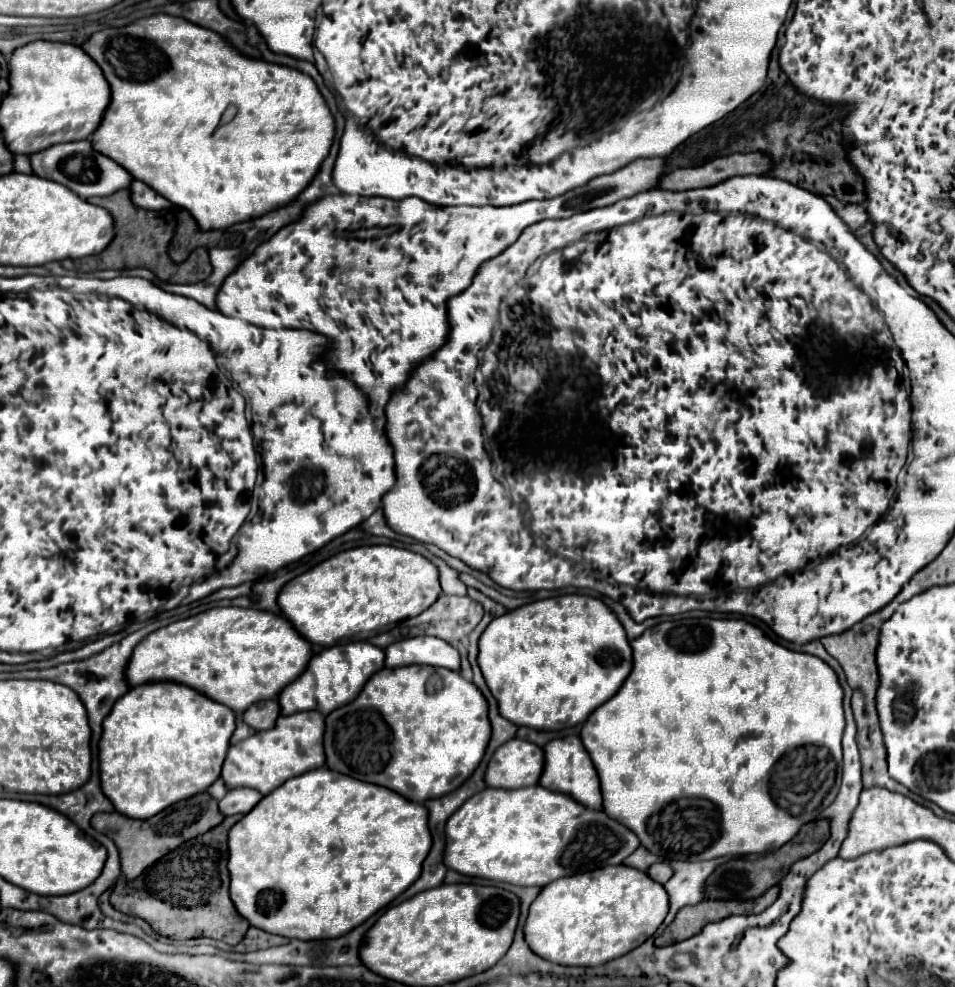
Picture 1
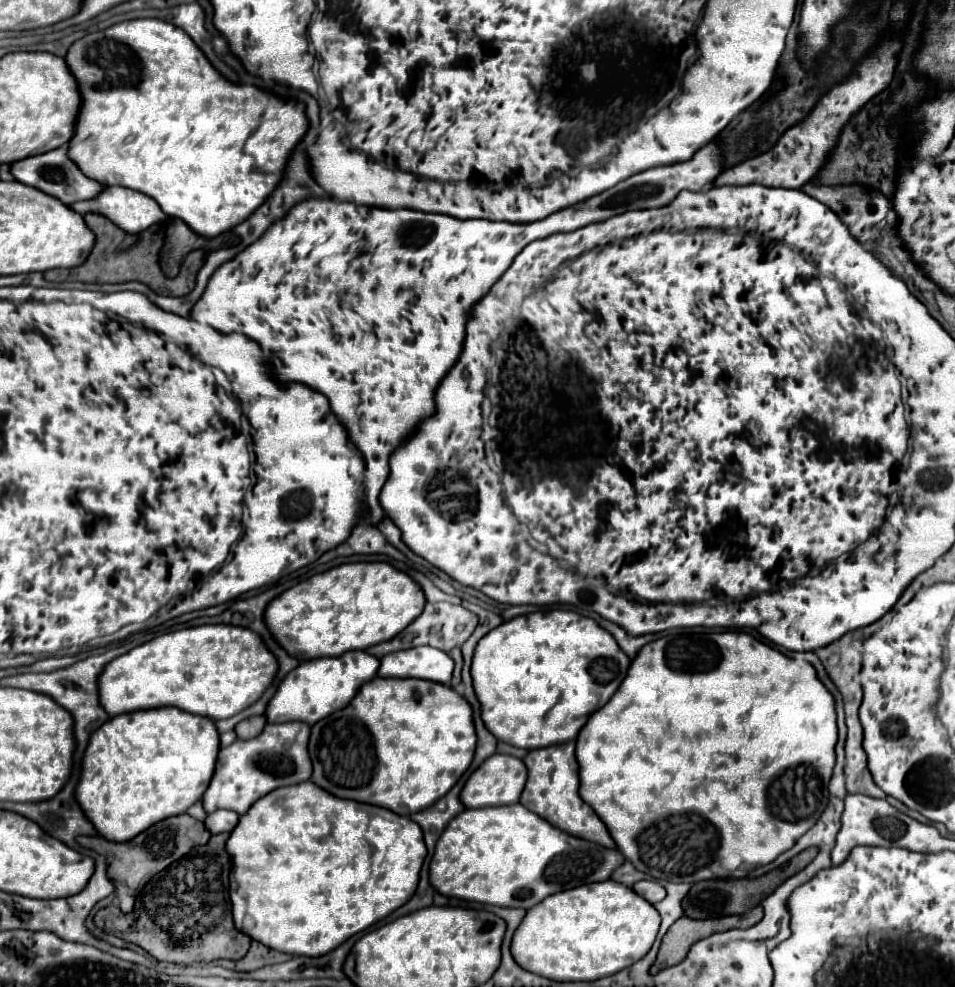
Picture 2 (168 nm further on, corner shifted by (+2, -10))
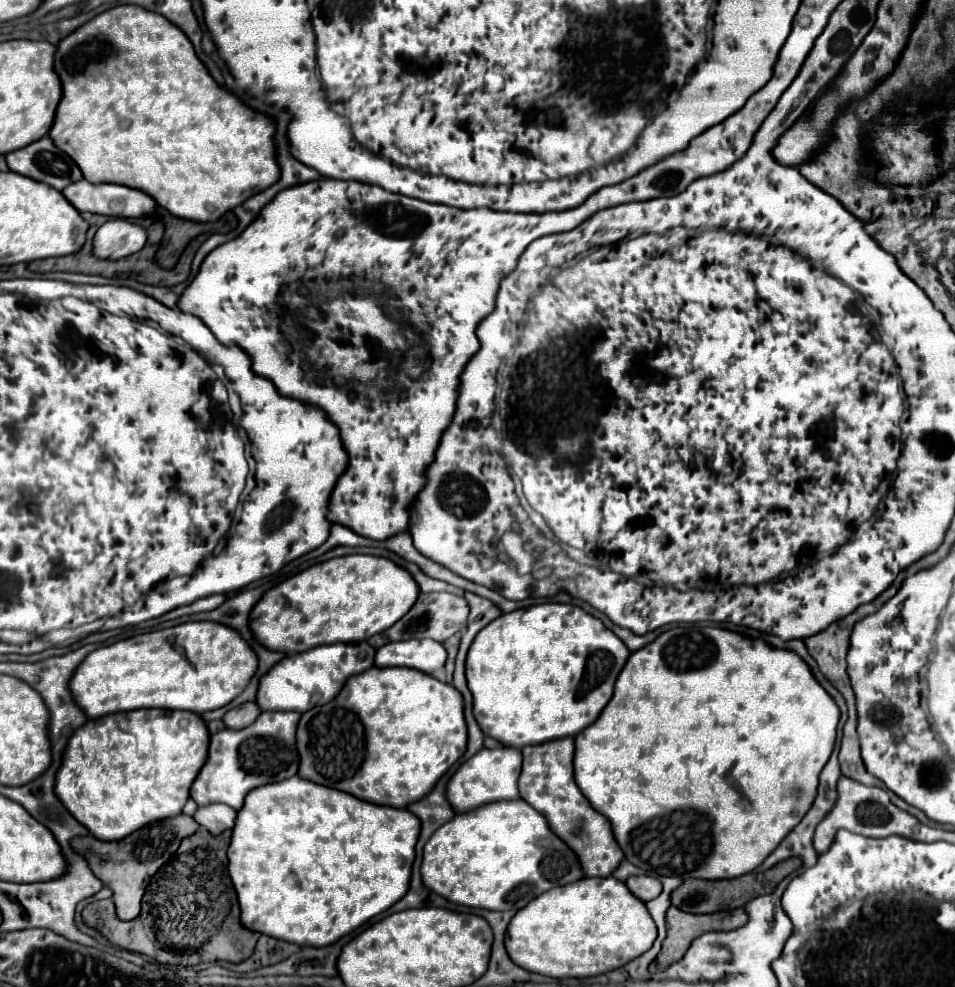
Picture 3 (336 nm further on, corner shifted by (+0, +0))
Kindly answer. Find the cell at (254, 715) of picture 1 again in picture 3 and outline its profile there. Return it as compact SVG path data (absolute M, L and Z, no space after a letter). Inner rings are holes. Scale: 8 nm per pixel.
M244 703L240 707L234 707L230 709L226 715L224 715L224 725L228 729L244 729L248 725L252 725L256 721L256 717L260 715L260 709L256 703Z

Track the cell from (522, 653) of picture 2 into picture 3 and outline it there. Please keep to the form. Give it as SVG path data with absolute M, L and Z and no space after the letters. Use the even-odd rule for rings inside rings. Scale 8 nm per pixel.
M542 603L500 615L488 629L482 629L476 635L476 641L472 641L468 649L466 677L474 697L472 713L482 733L506 747L522 749L524 745L574 737L592 725L612 699L616 677L628 655L628 647L606 629L602 621L574 605Z

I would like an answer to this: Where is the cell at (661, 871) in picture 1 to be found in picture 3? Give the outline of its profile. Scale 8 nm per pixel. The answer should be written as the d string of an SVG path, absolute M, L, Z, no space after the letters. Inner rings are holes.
M638 875L638 877L628 877L626 879L626 887L630 889L632 895L636 895L640 901L650 901L654 897L660 895L662 885L658 879L648 877L648 875Z

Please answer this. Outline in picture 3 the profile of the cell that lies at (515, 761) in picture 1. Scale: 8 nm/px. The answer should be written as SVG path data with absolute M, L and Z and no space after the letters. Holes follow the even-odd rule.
M512 747L498 749L482 749L472 759L462 763L456 773L450 777L446 785L446 797L452 805L454 813L466 813L478 809L478 805L486 805L502 799L518 799L518 775L522 767L522 755Z

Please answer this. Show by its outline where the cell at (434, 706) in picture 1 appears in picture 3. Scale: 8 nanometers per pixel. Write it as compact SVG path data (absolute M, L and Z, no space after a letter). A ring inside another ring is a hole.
M372 667L366 673L350 677L334 701L302 715L296 731L296 749L300 755L298 775L376 805L404 809L432 791L436 781L464 755L466 741L462 695L452 685L416 669Z

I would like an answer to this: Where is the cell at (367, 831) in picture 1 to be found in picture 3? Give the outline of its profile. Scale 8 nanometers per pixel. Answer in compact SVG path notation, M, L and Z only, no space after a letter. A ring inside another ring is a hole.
M298 775L256 787L244 799L228 847L228 873L238 893L242 925L296 945L332 945L400 901L410 883L420 819L408 809L360 801Z

